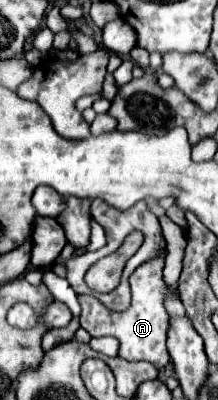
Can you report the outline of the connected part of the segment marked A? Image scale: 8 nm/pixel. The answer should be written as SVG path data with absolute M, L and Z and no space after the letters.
M156 258L150 260L142 266L138 266L132 272L130 278L130 288L132 288L132 302L130 308L124 312L114 312L110 308L106 308L98 298L94 296L80 296L80 304L82 304L82 314L80 314L80 324L82 328L98 338L98 336L114 336L120 342L120 358L130 360L130 362L150 362L154 364L158 370L162 370L168 362L168 350L166 350L166 330L168 330L168 314L162 306L164 300L164 292L166 292L166 284L162 280L162 268L164 268L164 258Z

